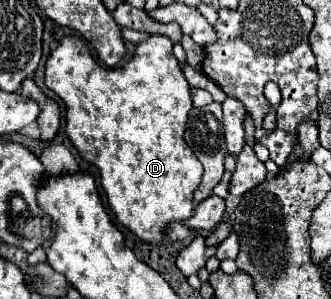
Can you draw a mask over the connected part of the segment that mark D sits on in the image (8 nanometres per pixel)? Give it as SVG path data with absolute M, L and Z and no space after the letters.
M153 34L139 42L131 60L119 68L107 68L95 62L81 38L65 36L47 58L45 84L65 102L69 140L83 160L99 168L109 206L123 226L145 242L161 242L171 220L181 222L193 214L193 192L201 182L203 166L183 140L187 114L193 108L191 90L167 36Z

